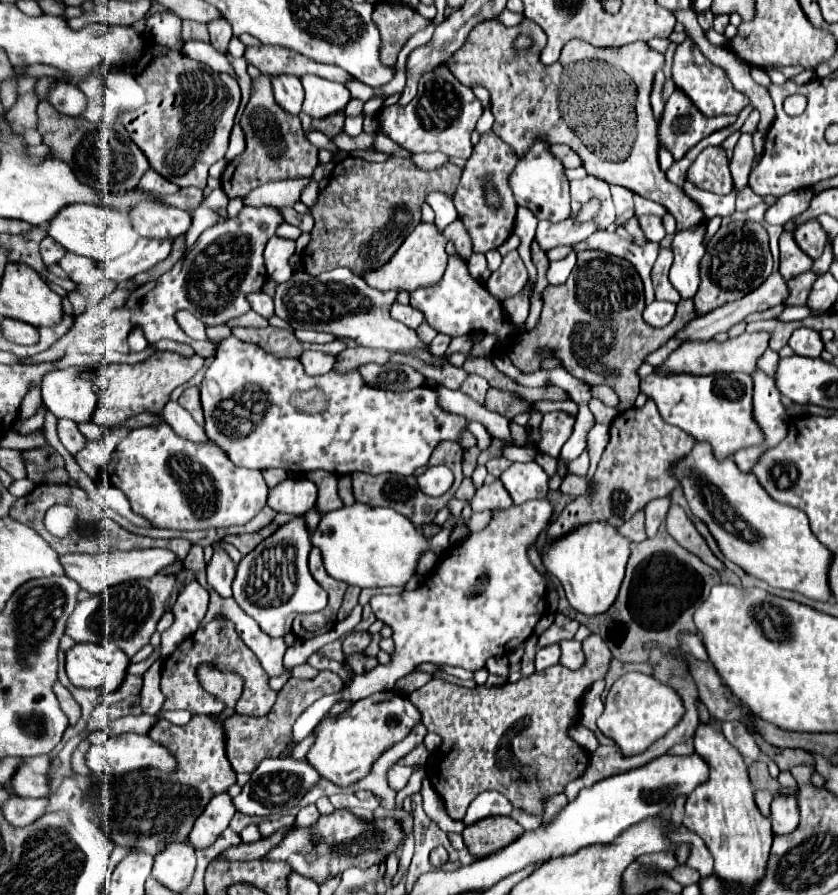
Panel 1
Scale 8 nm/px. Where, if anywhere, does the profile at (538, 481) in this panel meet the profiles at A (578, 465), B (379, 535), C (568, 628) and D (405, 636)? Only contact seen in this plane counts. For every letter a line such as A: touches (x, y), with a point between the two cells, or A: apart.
A: apart
B: apart
C: apart
D: touches (529, 500)

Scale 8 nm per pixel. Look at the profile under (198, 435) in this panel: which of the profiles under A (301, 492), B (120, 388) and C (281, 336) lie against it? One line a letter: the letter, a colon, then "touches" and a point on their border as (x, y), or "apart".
A: apart
B: touches (163, 406)
C: apart

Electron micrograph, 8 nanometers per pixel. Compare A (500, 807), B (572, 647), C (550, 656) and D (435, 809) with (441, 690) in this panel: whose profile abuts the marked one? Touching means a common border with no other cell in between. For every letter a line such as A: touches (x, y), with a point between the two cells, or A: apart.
A: touches (486, 791)
B: touches (579, 666)
C: touches (546, 667)
D: touches (442, 801)

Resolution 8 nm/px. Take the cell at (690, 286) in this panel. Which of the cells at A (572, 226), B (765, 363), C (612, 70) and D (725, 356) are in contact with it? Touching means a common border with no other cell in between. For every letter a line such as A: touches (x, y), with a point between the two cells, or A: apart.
A: apart
B: apart
C: touches (692, 226)
D: apart

